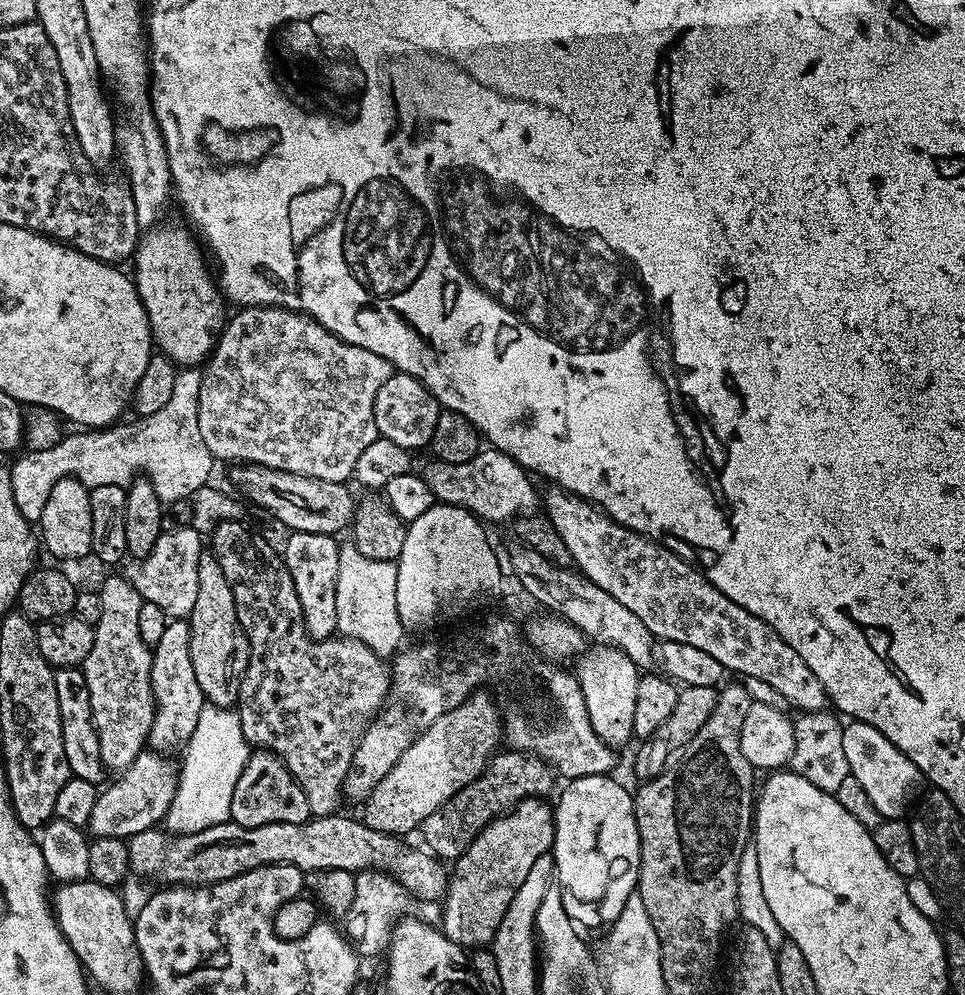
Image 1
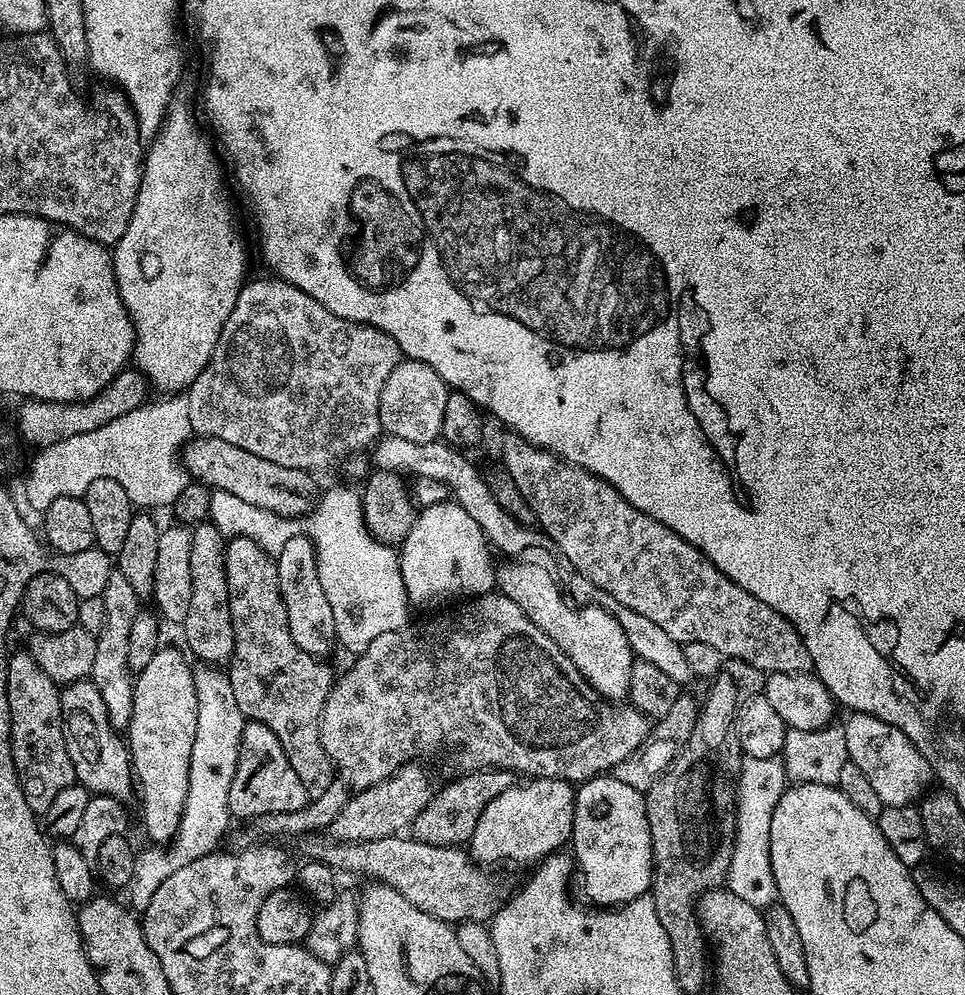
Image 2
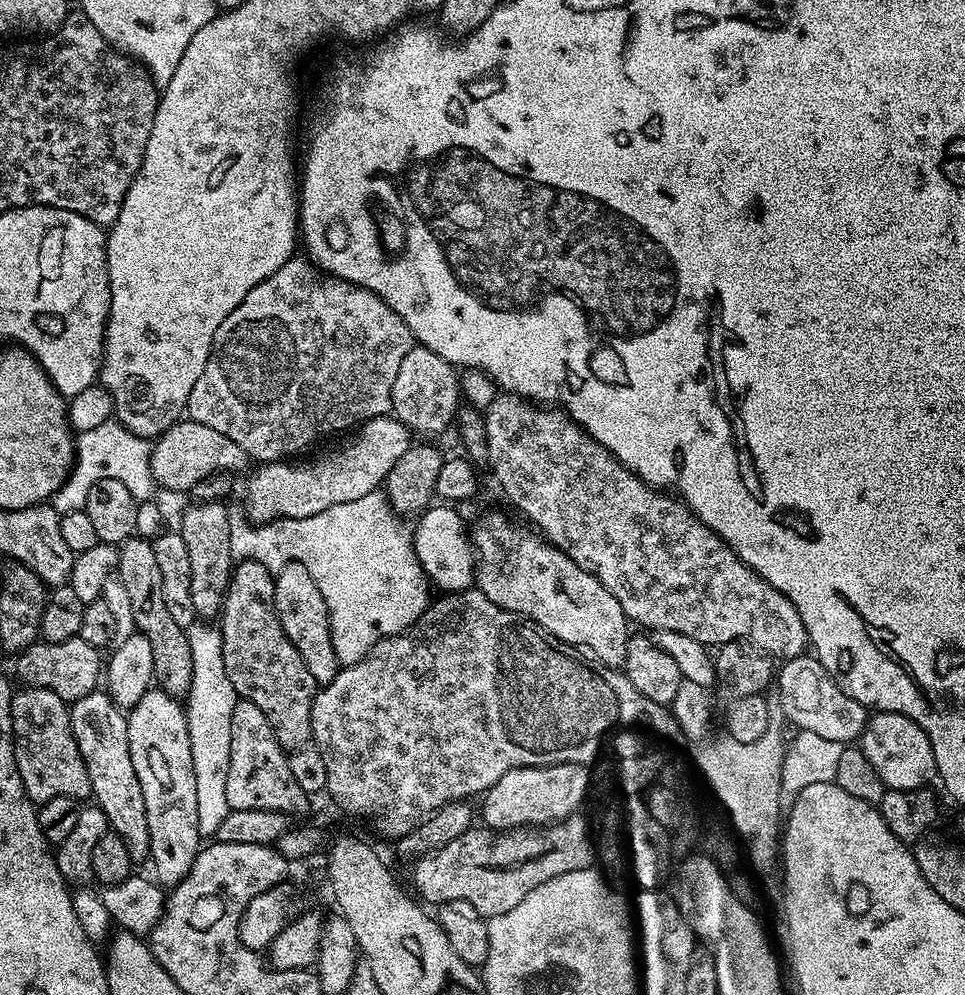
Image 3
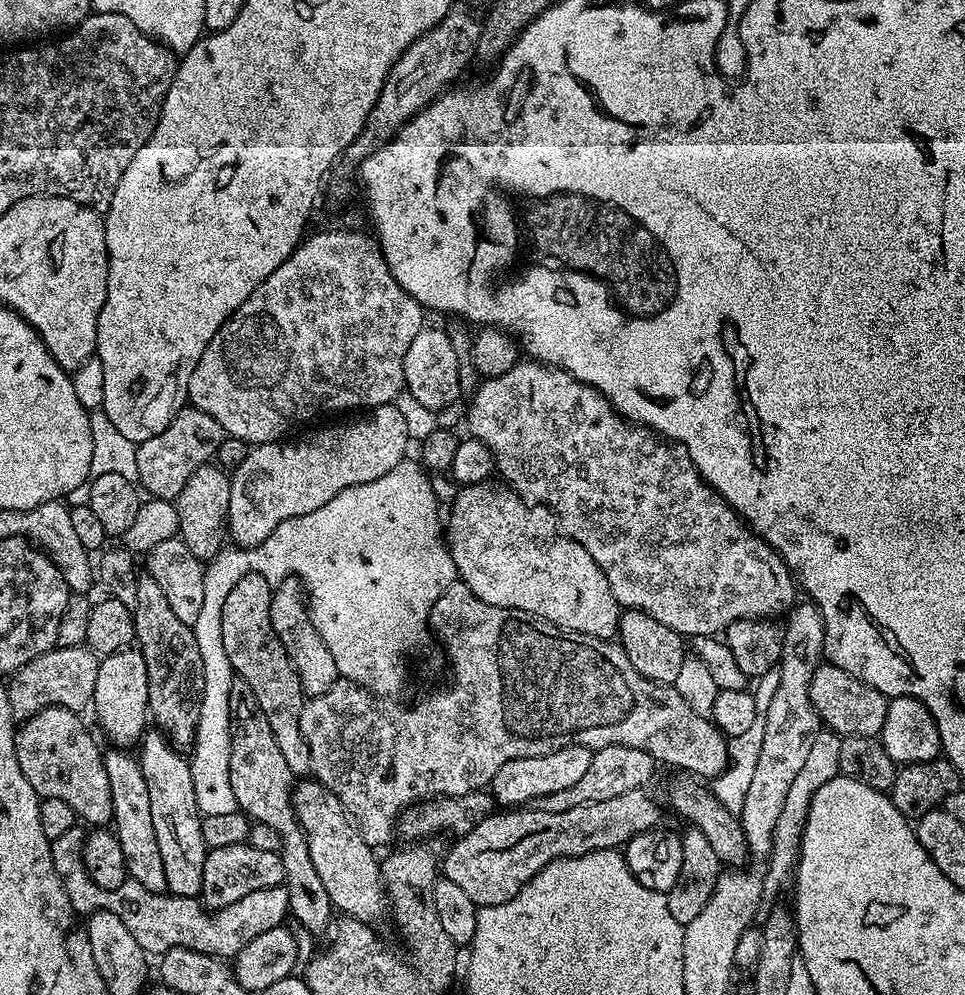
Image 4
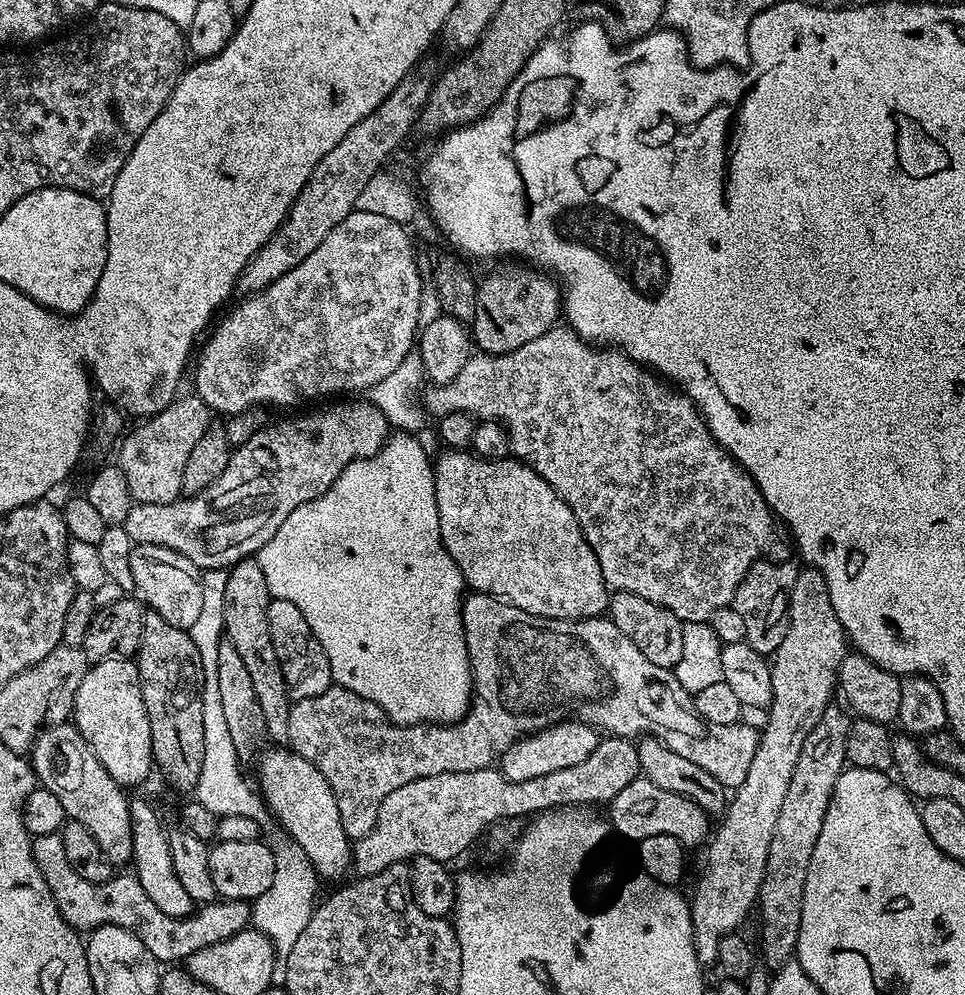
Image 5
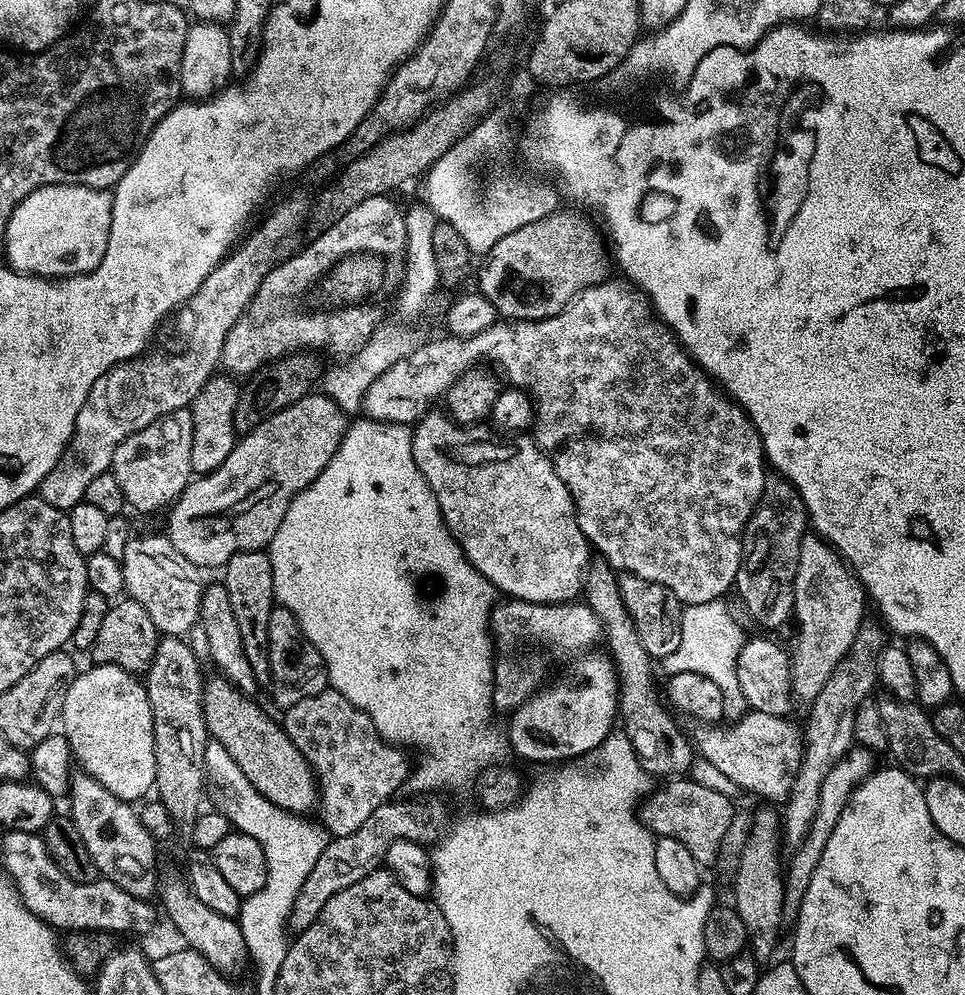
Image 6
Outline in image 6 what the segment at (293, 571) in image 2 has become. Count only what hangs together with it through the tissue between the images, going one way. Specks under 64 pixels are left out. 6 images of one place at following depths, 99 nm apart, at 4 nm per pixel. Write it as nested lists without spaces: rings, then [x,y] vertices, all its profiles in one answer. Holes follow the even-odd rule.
[[[273,607],[268,623],[268,653],[272,679],[270,691],[273,702],[280,710],[286,710],[294,706],[294,702],[302,702],[302,698],[310,698],[329,687],[322,654],[318,654],[318,650],[308,641],[302,626],[298,626],[298,618],[294,618],[289,608]]]

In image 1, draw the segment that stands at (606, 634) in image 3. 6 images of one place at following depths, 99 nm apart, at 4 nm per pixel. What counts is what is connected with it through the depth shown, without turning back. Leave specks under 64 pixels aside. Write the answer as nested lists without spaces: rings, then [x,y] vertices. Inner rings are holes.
[[[599,643],[589,647],[575,664],[574,675],[580,684],[582,698],[586,698],[586,714],[590,714],[594,734],[598,734],[609,748],[620,750],[627,740],[633,739],[634,701],[638,699],[641,669],[622,650]]]

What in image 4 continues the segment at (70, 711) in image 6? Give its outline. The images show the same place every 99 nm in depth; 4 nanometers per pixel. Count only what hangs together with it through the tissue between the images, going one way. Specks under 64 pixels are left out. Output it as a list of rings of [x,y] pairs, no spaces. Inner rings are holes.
[[[129,646],[122,652],[115,652],[101,659],[91,707],[96,708],[96,720],[100,723],[101,730],[116,743],[113,745],[132,746],[143,737],[150,724],[148,679],[146,662],[135,647]]]

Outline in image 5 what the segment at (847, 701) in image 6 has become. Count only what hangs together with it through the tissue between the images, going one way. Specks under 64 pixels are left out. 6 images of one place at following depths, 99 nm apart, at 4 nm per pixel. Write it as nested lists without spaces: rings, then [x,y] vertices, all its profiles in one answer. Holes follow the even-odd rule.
[[[829,706],[822,718],[818,718],[818,726],[810,730],[806,746],[802,746],[802,754],[798,754],[798,766],[794,766],[794,778],[790,778],[786,798],[782,798],[774,838],[770,840],[766,874],[762,878],[758,897],[758,952],[762,963],[770,970],[780,969],[795,957],[798,934],[802,930],[802,894],[806,890],[806,870],[810,870],[810,858],[814,858],[814,846],[818,842],[818,834],[822,834],[822,822],[826,822],[826,810],[830,806],[834,786],[846,767],[846,742],[853,717],[843,707],[840,708]]]

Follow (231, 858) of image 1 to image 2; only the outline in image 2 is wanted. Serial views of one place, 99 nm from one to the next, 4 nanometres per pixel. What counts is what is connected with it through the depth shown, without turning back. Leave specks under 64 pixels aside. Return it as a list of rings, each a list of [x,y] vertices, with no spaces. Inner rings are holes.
[[[316,834],[303,837],[305,857],[328,864],[333,870],[357,872],[373,881],[396,888],[406,902],[426,910],[439,920],[463,922],[465,920],[491,921],[502,903],[500,888],[470,859],[460,846],[427,844],[399,835],[378,838],[377,841],[335,843]]]

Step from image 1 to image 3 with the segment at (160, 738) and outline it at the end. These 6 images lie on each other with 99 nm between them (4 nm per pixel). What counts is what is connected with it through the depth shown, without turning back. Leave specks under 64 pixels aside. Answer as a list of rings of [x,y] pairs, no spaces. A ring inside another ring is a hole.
[[[159,686],[148,689],[140,701],[127,713],[128,737],[130,738],[130,762],[134,762],[134,774],[142,782],[142,798],[146,802],[146,827],[150,830],[148,856],[152,860],[155,883],[175,886],[186,878],[194,858],[202,847],[200,815],[198,814],[198,782],[194,778],[194,754],[190,754],[190,730],[185,705]]]

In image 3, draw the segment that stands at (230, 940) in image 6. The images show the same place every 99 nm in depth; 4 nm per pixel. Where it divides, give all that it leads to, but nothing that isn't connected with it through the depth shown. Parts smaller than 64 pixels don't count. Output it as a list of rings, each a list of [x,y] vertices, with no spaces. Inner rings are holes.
[[[104,690],[71,701],[70,711],[74,742],[78,742],[78,750],[86,762],[86,774],[90,774],[91,799],[95,807],[106,814],[111,831],[116,832],[122,842],[126,842],[126,850],[130,850],[132,861],[140,862],[140,859],[148,856],[150,830],[146,827],[142,782],[138,782],[138,774],[134,774],[134,762],[130,762],[128,717]]]

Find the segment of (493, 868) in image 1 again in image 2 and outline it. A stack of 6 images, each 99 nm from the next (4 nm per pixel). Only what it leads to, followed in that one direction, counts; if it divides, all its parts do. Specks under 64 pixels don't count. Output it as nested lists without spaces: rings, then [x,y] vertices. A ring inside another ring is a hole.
[[[545,776],[539,778],[528,778],[520,782],[514,782],[506,790],[502,790],[502,794],[498,794],[498,798],[494,798],[490,802],[490,806],[486,806],[486,810],[482,810],[482,818],[478,818],[478,826],[474,826],[474,834],[470,841],[470,856],[477,865],[488,866],[484,864],[529,864],[529,866],[535,865],[537,862],[544,859],[545,856],[550,856],[561,851],[560,848],[569,843],[572,839],[572,822],[573,822],[573,808],[576,801],[576,788],[573,787],[569,781],[555,780],[554,778],[546,778]]]

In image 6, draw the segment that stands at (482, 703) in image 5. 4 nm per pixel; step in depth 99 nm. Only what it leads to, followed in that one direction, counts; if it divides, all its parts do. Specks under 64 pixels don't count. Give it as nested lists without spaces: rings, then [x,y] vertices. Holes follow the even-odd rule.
[[[508,598],[497,603],[496,607],[492,609],[490,631],[494,645],[492,703],[497,709],[508,708],[507,710],[519,708],[545,683],[544,675],[547,674],[552,659],[560,660],[563,656],[573,655],[572,657],[575,657],[577,654],[587,653],[602,640],[600,620],[595,616],[594,610],[590,610],[590,606],[586,602],[531,604],[525,600]],[[330,686],[324,691],[314,694],[310,698],[302,698],[302,702],[294,702],[294,706],[286,709],[282,716],[284,733],[298,746],[298,750],[306,758],[318,781],[318,817],[319,823],[325,832],[333,837],[354,834],[378,806],[382,806],[386,801],[393,799],[396,792],[408,783],[410,775],[410,763],[403,747],[389,744],[378,734],[374,722],[358,706],[346,702],[342,694],[338,694]],[[745,711],[745,716],[737,722],[733,728],[720,728],[724,726],[713,726],[703,722],[695,725],[696,729],[690,732],[690,740],[698,753],[699,759],[704,759],[706,763],[712,764],[716,772],[721,772],[732,784],[737,784],[740,788],[745,788],[748,792],[757,792],[760,796],[765,796],[765,801],[783,802],[788,799],[788,792],[792,789],[792,783],[796,778],[796,771],[800,768],[800,763],[804,757],[805,737],[789,721],[790,719],[774,714],[764,714],[755,711]]]

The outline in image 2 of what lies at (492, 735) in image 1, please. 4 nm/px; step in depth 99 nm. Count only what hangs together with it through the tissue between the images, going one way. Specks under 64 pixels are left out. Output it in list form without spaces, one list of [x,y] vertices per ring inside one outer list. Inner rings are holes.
[[[418,762],[404,764],[390,778],[353,793],[341,813],[327,828],[329,839],[335,843],[377,841],[378,838],[399,835],[403,833],[403,829],[409,829],[414,818],[434,795],[434,787],[432,788],[430,778],[422,767],[424,766]]]

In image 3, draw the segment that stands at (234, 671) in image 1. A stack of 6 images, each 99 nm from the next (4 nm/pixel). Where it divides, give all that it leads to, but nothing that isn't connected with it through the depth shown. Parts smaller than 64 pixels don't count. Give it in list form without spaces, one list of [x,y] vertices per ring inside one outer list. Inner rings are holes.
[[[221,501],[192,502],[189,505],[178,531],[182,542],[186,542],[186,551],[190,553],[190,594],[194,597],[197,617],[216,618],[224,607],[224,595],[232,581],[234,567],[230,550],[230,508]]]

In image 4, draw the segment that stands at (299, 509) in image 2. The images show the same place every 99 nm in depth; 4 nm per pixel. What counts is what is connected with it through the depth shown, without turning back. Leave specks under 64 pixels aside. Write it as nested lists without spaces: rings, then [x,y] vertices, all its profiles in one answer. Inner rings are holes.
[[[185,406],[182,411],[176,415],[174,422],[162,430],[162,434],[154,434],[154,438],[146,438],[146,442],[136,445],[136,457],[138,458],[138,484],[149,497],[157,500],[175,501],[178,494],[182,494],[182,486],[190,479],[190,474],[198,470],[198,466],[209,463],[215,457],[218,446],[226,438],[226,433],[210,414],[191,406]]]

